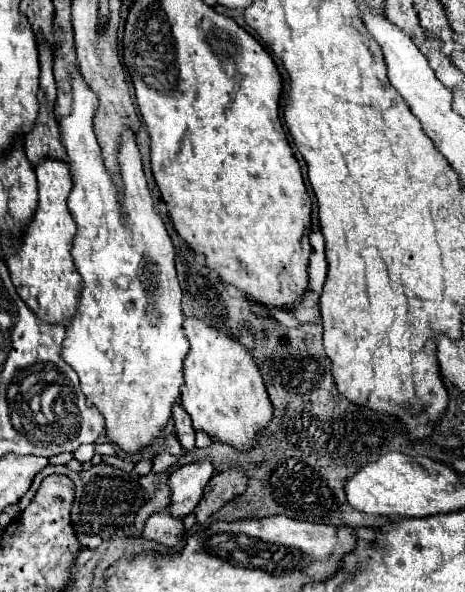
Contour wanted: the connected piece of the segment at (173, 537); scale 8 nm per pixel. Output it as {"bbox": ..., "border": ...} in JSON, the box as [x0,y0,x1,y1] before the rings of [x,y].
{"bbox":[143,509,185,547],"border":[[[169,509],[149,515],[149,519],[145,521],[145,527],[143,527],[143,537],[159,541],[167,547],[177,545],[179,539],[183,537],[183,533],[185,533],[183,517],[173,517],[169,513]]]}

